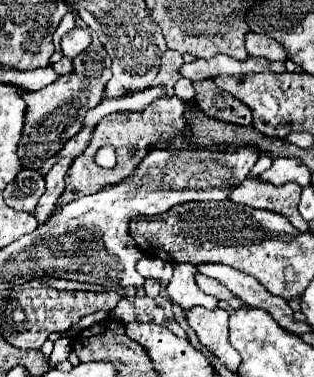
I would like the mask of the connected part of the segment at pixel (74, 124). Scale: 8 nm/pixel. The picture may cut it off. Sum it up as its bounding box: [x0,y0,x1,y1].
[19,41,111,169]

